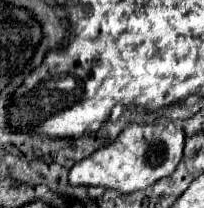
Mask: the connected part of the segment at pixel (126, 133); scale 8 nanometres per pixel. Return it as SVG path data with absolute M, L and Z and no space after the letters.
M165 116L155 120L153 124L127 124L121 134L109 142L109 146L97 148L91 156L77 162L69 172L71 184L83 186L105 186L119 192L135 192L149 188L157 180L169 176L183 158L185 132L175 126Z

